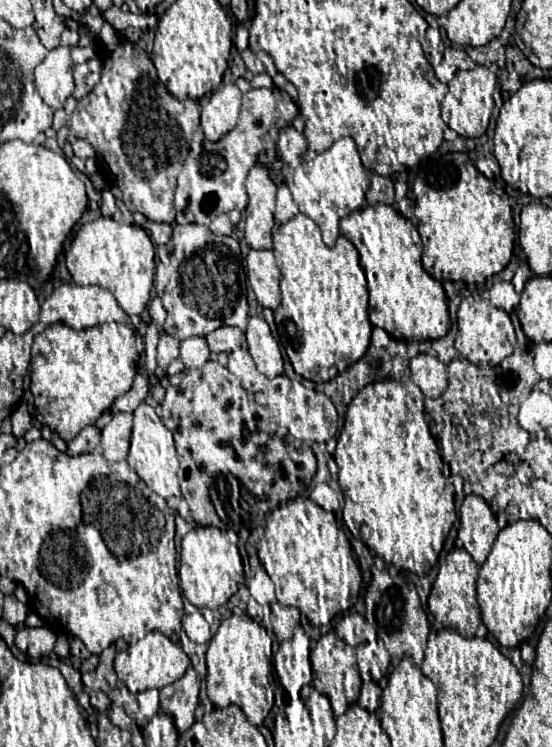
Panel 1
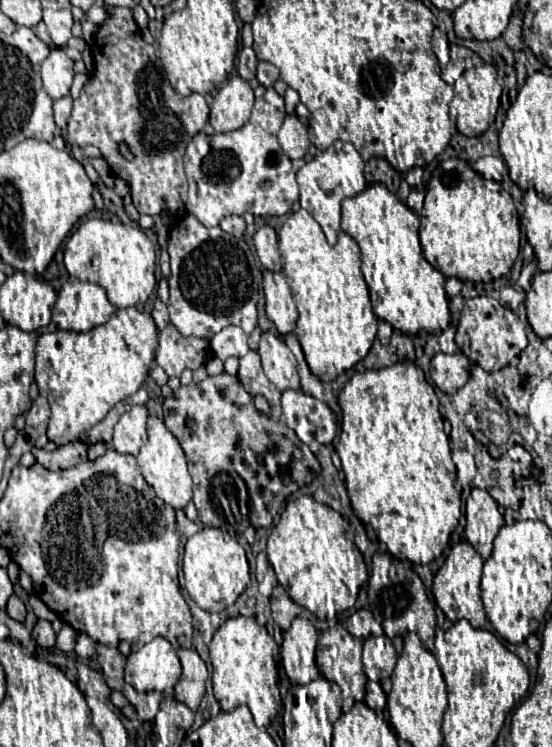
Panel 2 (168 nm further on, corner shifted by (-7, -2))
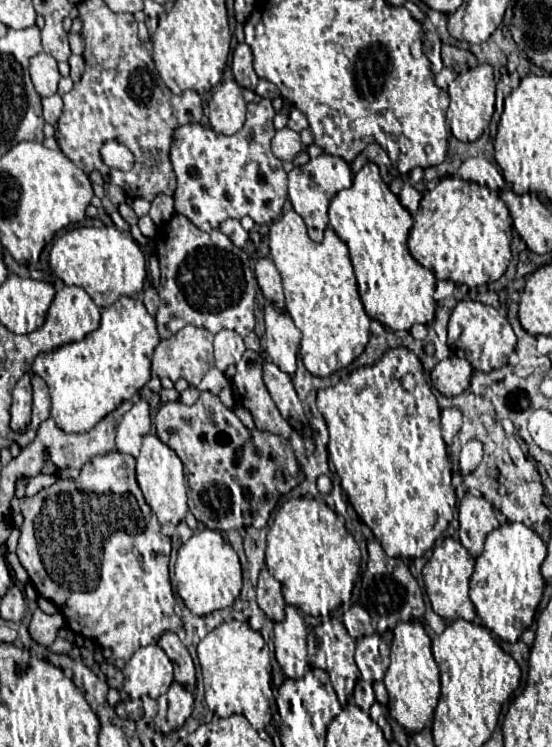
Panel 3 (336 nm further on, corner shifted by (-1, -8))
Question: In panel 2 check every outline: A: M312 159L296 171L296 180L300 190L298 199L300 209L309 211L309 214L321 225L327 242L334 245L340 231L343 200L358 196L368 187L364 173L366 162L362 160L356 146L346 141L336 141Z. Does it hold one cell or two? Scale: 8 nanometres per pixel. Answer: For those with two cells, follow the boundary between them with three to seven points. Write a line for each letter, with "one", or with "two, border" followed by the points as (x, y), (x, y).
A: one

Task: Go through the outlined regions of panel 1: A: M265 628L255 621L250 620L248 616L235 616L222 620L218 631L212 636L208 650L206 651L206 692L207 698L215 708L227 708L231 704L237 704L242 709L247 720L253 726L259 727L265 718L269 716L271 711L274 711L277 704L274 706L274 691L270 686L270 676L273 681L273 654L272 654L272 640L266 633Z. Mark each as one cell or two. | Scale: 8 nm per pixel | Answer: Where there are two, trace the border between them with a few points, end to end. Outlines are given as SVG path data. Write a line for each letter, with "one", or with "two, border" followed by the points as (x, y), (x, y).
A: one

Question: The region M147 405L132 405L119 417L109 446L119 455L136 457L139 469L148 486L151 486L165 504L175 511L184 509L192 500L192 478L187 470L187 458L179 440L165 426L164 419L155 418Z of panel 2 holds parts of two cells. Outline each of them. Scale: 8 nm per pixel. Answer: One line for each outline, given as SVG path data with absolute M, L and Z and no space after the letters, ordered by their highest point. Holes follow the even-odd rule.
M132 405L119 417L109 444L119 455L132 457L139 455L140 448L148 439L146 432L146 422L150 414L148 408L147 405Z
M153 413L148 415L146 422L148 439L140 448L139 455L136 457L137 463L147 485L153 488L157 497L168 506L172 506L175 511L183 510L193 497L192 478L187 470L187 458L179 440L165 426L164 419L159 415L158 417L155 418Z

